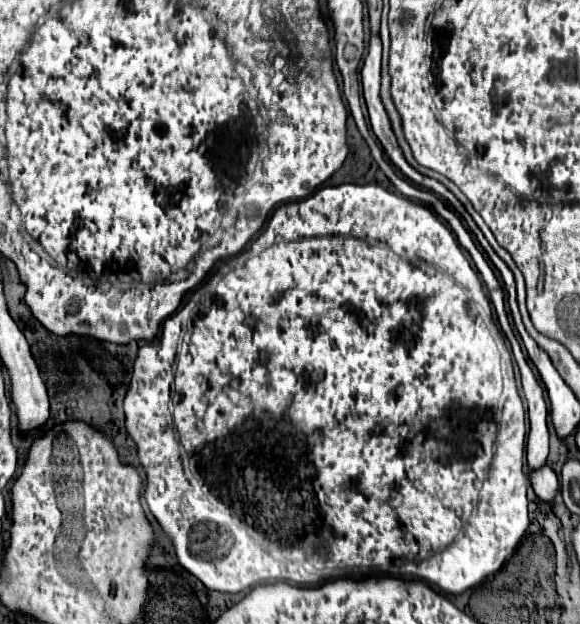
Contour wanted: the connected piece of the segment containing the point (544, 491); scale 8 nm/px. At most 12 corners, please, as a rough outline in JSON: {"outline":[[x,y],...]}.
{"outline":[[546,465],[532,471],[538,499],[552,503],[558,493],[556,473]]}

